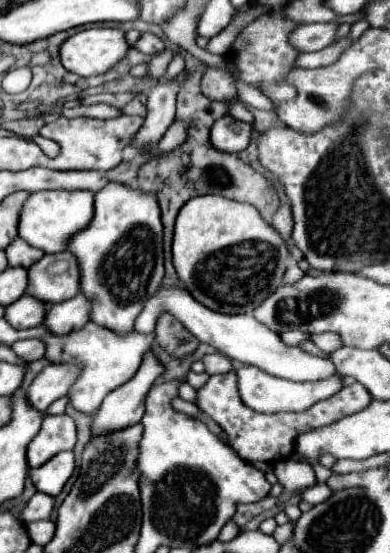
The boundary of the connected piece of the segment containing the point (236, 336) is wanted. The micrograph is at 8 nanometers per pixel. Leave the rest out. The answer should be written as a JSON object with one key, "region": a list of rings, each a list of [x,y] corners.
{"region":[[[160,288],[144,304],[144,310],[136,318],[134,330],[142,332],[142,334],[154,332],[160,312],[170,312],[172,316],[176,316],[200,342],[214,346],[218,352],[226,354],[228,358],[238,360],[248,366],[258,366],[260,370],[264,370],[276,378],[284,378],[284,380],[292,380],[292,382],[316,382],[316,380],[324,380],[324,378],[330,378],[336,374],[336,366],[330,360],[312,356],[298,346],[284,344],[276,332],[272,332],[264,324],[256,322],[254,316],[250,316],[250,314],[226,316],[220,312],[212,312],[206,306],[200,306],[200,302],[196,302],[182,288]]]}

